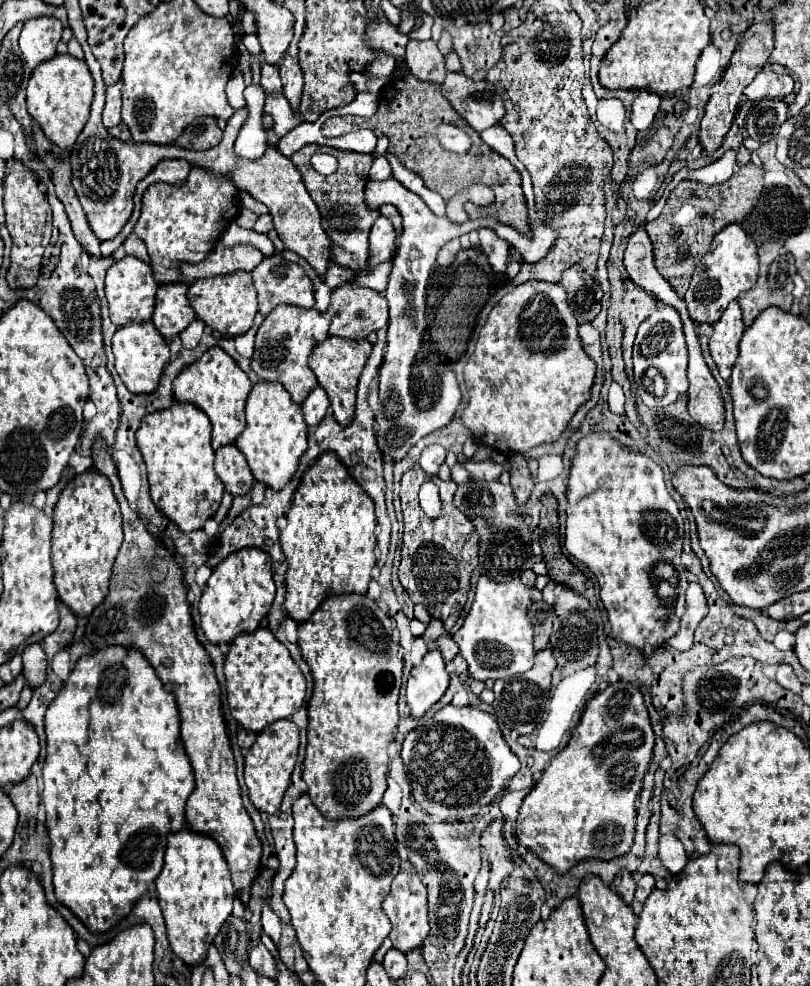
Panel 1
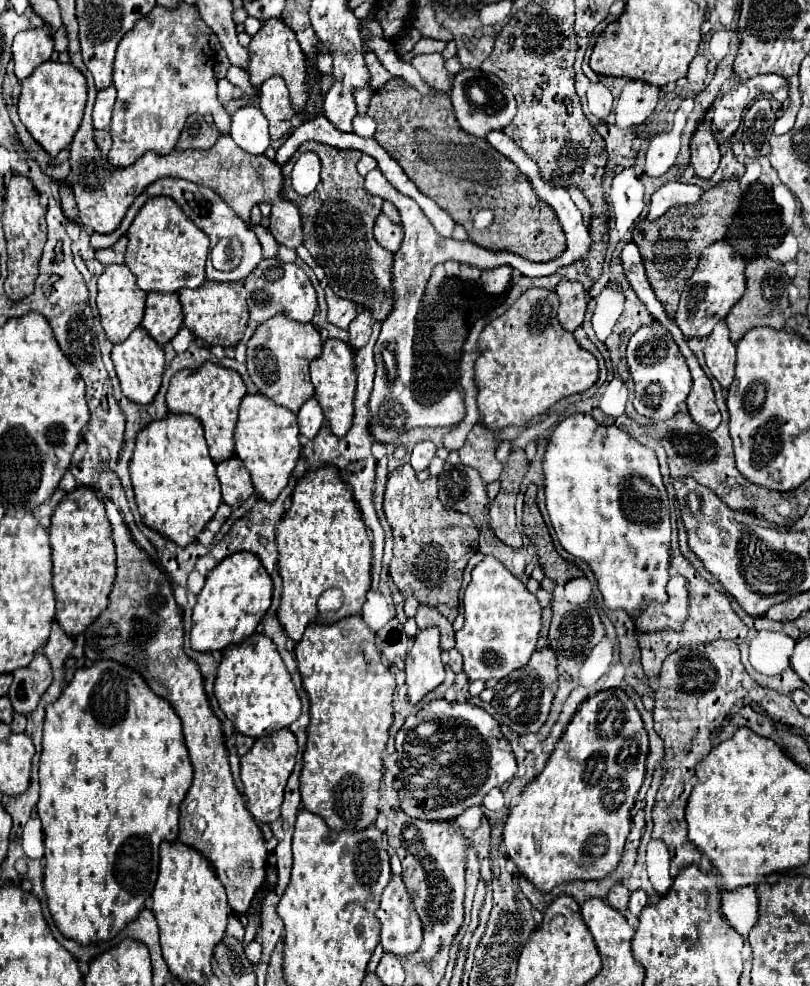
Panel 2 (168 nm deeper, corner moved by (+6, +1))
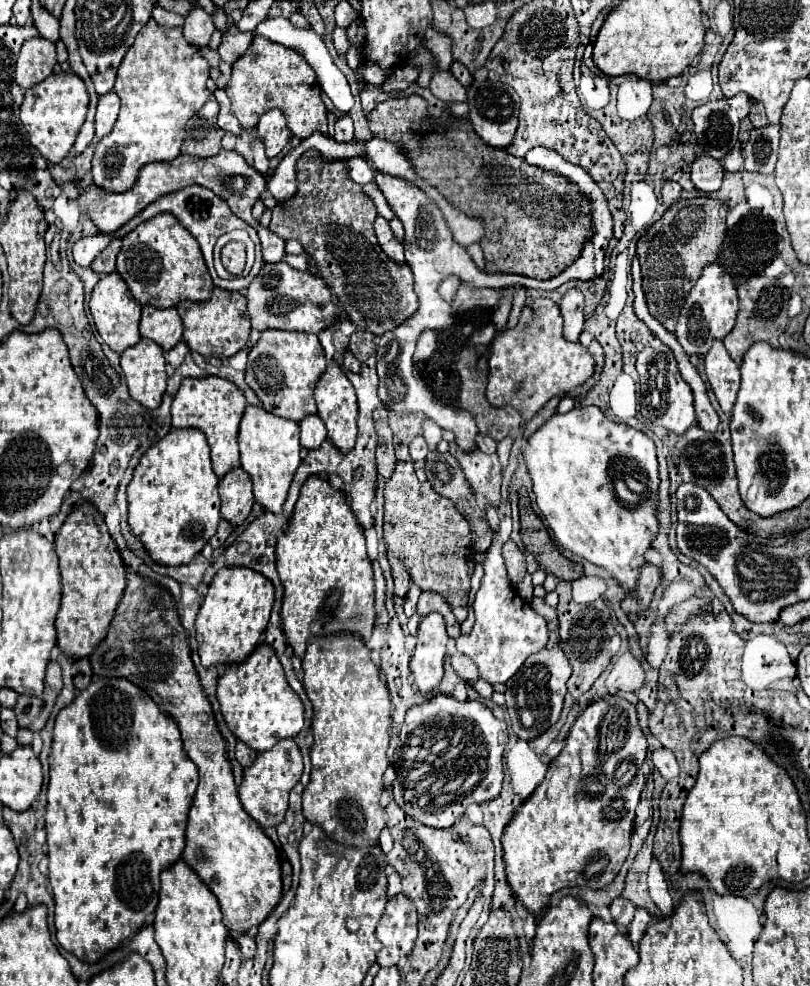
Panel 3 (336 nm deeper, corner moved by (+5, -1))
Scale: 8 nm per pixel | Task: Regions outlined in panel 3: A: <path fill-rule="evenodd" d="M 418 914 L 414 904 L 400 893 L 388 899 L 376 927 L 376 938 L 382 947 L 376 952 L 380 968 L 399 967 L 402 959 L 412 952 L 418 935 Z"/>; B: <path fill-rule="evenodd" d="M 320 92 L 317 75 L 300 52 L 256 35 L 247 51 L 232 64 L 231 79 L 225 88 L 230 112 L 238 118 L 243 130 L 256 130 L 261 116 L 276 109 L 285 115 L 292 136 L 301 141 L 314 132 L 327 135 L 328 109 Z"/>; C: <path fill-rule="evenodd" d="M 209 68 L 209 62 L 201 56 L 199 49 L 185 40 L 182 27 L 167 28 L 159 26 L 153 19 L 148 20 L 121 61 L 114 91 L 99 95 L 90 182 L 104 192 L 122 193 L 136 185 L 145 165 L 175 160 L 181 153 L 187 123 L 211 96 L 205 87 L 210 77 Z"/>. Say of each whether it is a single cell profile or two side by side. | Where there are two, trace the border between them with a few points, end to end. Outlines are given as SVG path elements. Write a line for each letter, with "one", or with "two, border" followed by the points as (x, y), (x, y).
A: one
B: one
C: two, border (114, 90), (119, 98), (119, 110), (114, 125), (109, 133), (95, 142)

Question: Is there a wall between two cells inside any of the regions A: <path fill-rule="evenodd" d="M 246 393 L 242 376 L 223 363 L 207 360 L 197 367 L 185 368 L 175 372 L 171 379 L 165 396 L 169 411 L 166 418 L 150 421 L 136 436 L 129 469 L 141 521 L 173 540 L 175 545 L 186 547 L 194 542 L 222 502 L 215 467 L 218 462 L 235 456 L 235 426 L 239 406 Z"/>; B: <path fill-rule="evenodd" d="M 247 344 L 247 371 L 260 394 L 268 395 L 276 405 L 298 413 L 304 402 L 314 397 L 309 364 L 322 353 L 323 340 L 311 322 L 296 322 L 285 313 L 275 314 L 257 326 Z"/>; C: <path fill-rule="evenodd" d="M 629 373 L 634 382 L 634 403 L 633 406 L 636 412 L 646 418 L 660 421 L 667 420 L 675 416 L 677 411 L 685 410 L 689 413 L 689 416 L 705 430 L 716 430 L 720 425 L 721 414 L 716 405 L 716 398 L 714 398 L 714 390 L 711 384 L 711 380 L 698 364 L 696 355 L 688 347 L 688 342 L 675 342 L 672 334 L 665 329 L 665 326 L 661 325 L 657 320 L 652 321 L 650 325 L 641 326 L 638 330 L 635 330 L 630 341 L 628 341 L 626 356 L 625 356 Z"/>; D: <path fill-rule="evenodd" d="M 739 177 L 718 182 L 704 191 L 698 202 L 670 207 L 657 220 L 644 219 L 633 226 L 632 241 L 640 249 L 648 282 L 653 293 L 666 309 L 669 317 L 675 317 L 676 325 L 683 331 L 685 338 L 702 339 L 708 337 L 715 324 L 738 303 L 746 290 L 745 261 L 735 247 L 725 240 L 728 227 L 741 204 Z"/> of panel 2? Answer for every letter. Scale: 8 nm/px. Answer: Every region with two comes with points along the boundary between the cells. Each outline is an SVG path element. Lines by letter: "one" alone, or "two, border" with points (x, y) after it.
A: two, border (169, 412), (188, 413), (199, 421), (204, 432), (209, 457), (215, 464)
B: one
C: two, border (676, 342), (675, 344), (686, 362), (691, 379), (685, 406)
D: two, border (724, 239), (714, 241), (699, 254), (693, 272), (681, 289), (675, 316)

